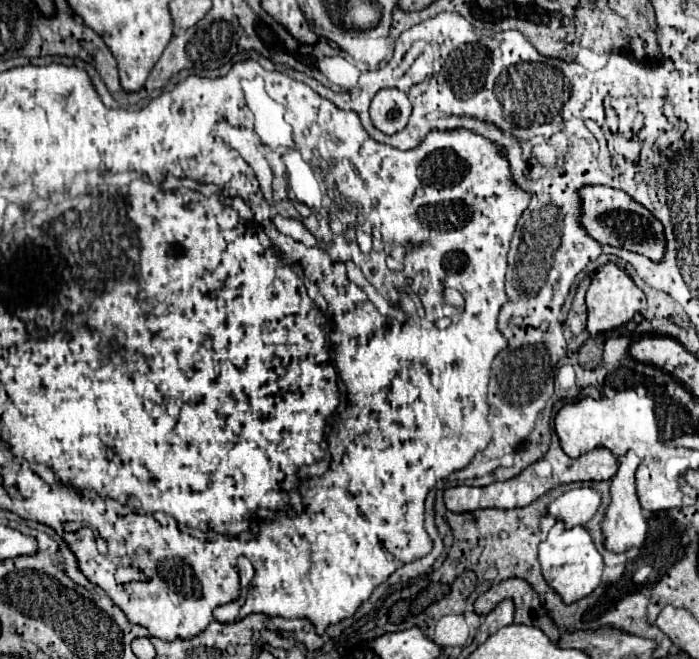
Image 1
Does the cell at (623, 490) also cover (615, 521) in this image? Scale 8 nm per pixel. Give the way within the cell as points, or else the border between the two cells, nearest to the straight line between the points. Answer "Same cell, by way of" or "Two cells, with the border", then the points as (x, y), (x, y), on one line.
Same cell, by way of (619, 506)

